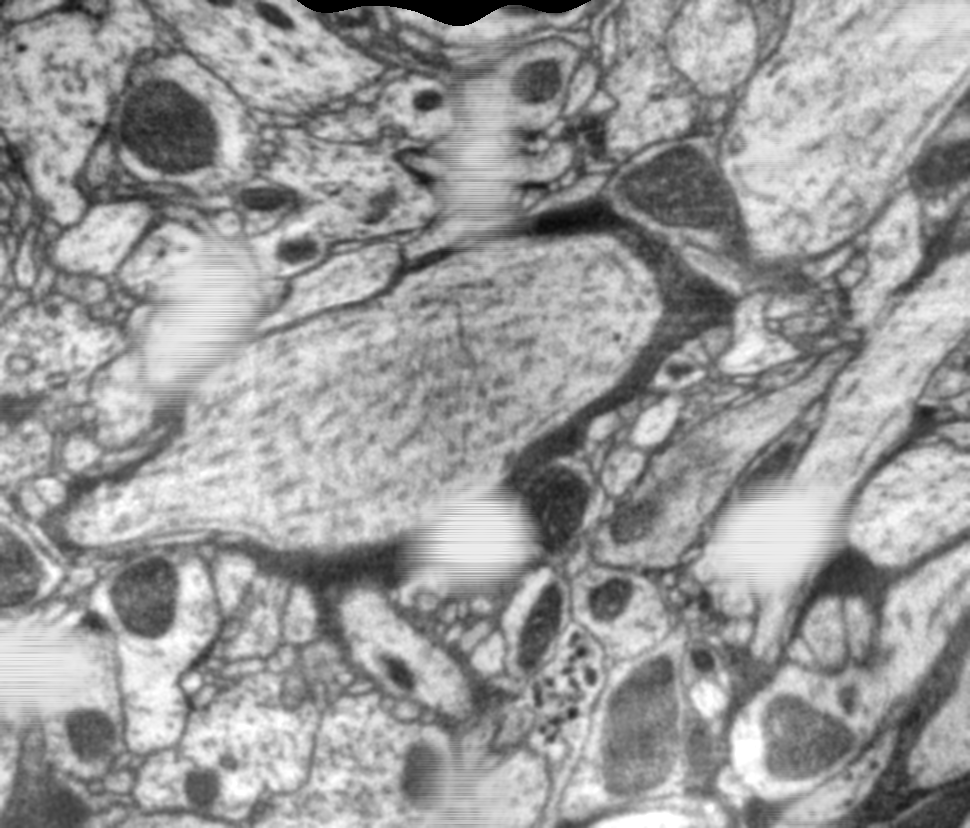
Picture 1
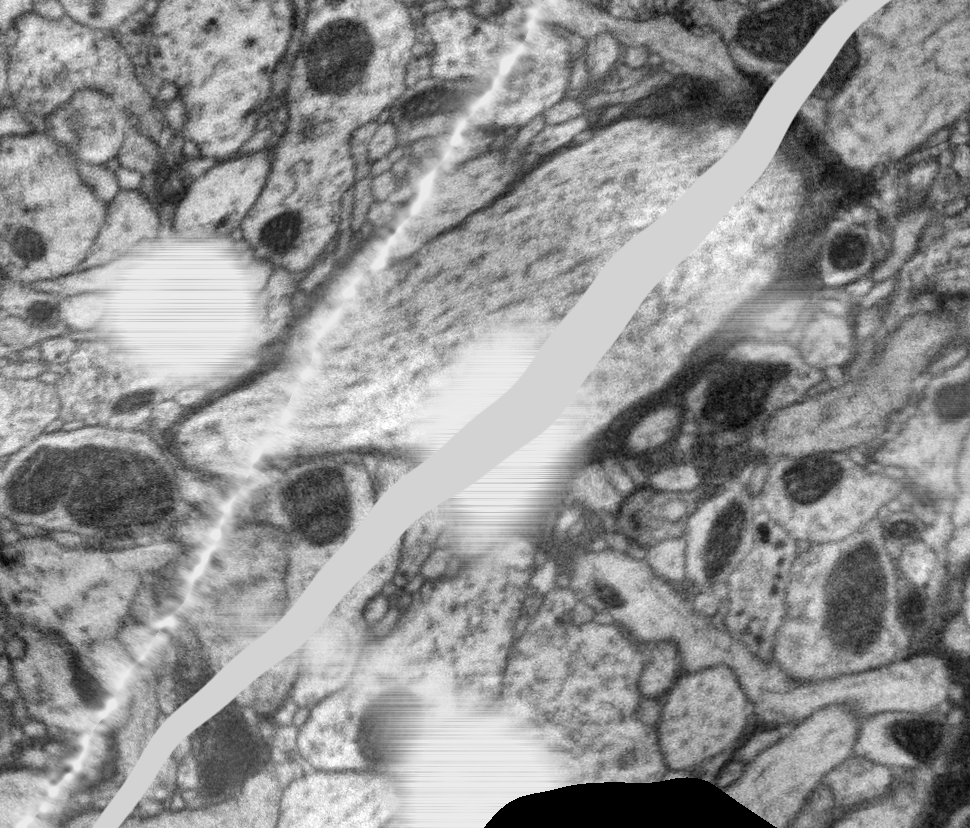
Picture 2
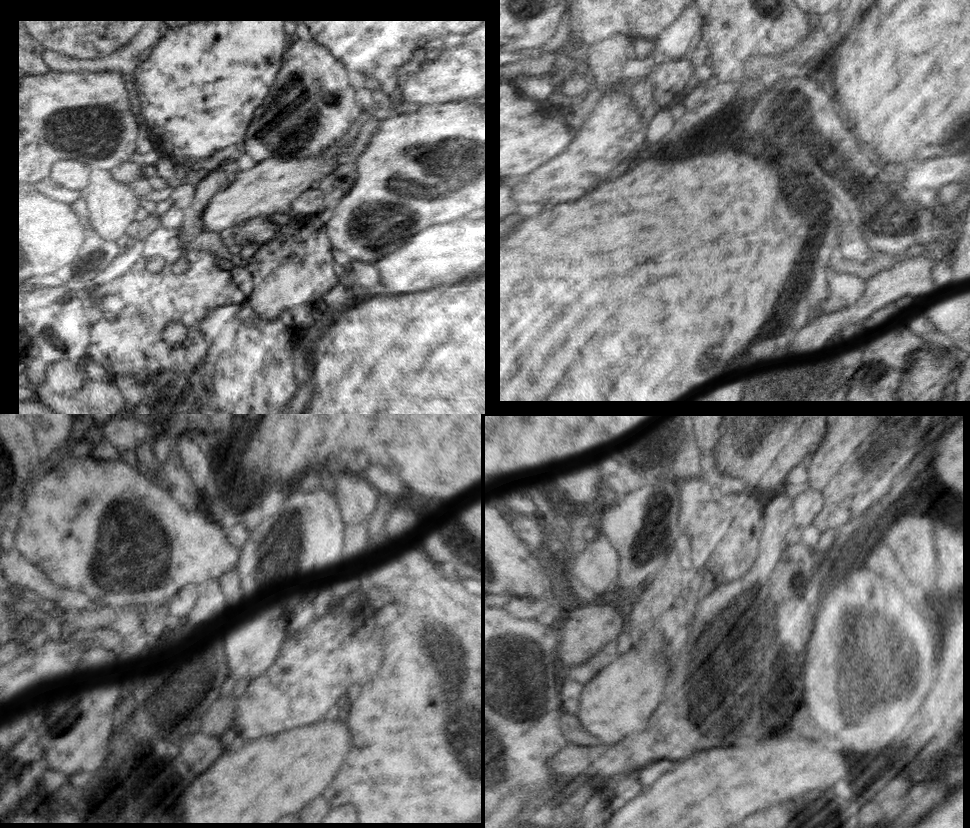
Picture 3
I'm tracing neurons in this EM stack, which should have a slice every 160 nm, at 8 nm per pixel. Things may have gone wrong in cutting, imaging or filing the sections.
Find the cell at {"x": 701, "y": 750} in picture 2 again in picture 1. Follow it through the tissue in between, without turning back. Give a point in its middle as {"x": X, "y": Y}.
{"x": 512, "y": 797}

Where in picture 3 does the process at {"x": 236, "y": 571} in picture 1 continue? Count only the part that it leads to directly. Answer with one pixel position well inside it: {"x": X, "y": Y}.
{"x": 355, "y": 500}

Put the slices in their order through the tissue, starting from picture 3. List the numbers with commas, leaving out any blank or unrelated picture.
3, 1, 2

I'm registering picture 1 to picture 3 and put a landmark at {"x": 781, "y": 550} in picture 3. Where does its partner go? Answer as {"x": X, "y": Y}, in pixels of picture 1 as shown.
{"x": 692, "y": 626}

